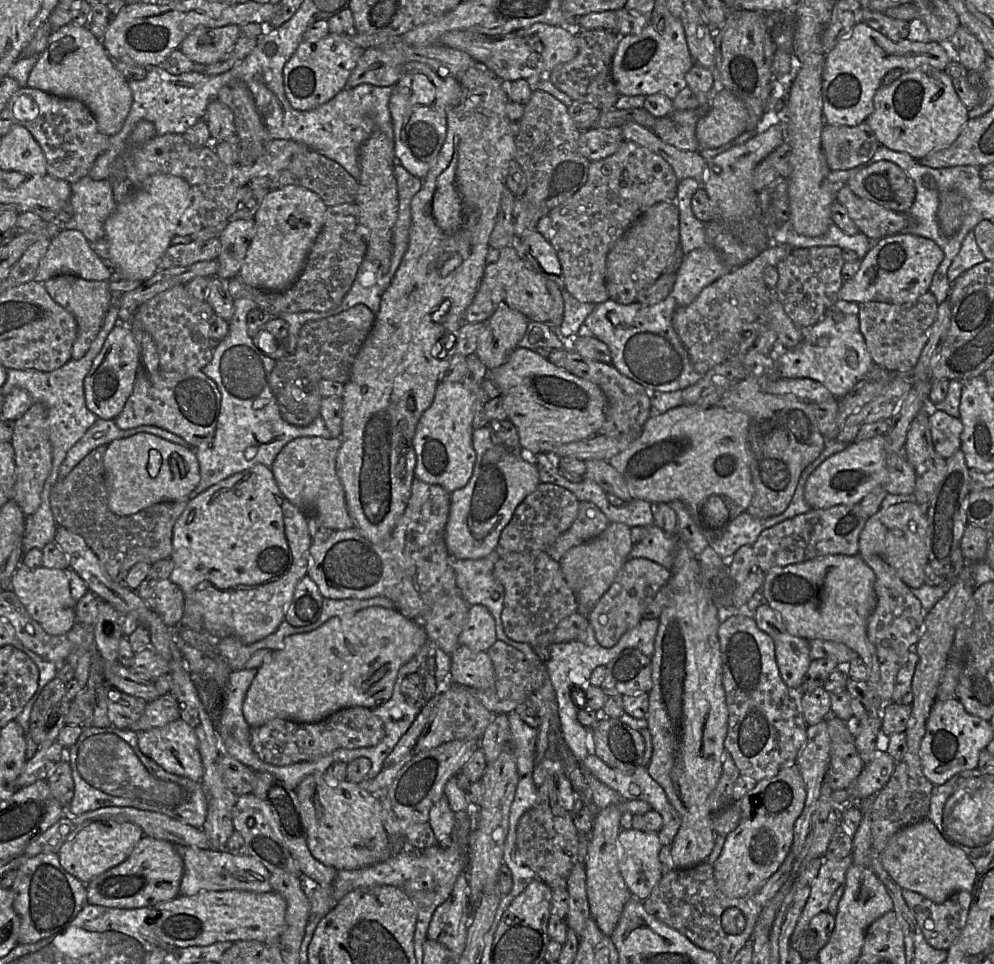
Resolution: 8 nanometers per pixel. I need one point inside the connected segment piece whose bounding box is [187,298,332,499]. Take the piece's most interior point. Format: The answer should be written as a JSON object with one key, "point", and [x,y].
{"point":[250,430]}

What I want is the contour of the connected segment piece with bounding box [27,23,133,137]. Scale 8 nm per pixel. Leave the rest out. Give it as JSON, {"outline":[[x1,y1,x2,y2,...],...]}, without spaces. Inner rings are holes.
{"outline":[[68,23,51,33,45,50,38,56,29,75,27,86,54,96,81,101,95,117,98,130,109,137,121,130,133,101,128,81,115,68,102,43,87,26,77,26,73,23]]}

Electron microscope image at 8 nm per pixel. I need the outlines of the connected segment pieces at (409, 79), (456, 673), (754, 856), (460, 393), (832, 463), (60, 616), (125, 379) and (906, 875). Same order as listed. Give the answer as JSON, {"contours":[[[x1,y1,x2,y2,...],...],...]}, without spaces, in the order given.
{"contours":[[[407,62,402,65,401,76,392,87,389,110,393,122,394,154,396,164,402,165,410,174,423,180,437,161,447,133,447,107,462,101,462,87,453,76,441,77,428,65,421,62]],[[459,646,451,655,449,679,479,690,492,687,495,671,487,651,474,651,467,646]],[[796,763,784,765,779,773,756,783,738,805,741,820,738,827,725,837,723,849,713,865,716,883,721,892,730,898,742,898,758,890,783,864,791,850,794,826,801,815,807,792,802,775]],[[441,380,432,405,422,414,413,444,417,456,415,477,442,486,449,493,464,487,473,474,476,451,473,447,475,394,463,382]],[[885,436,855,441,847,448,823,461,808,477,804,486,804,499,812,509,828,509,836,505,858,504,876,487,884,488,889,494,914,493,916,474,904,453,888,453,885,449]],[[21,564,11,577,9,588,19,598,29,615,53,636,70,631,76,623,76,603,71,595,66,570,45,567,28,568]],[[116,325,107,336,102,350,84,379,87,408,100,419,114,420,133,391,138,366,138,348,131,330,126,325]],[[928,818,896,832,879,855,884,869,902,889,921,894,937,904,943,903,950,896,960,891,971,893,978,875,966,853,948,843,935,824]]]}

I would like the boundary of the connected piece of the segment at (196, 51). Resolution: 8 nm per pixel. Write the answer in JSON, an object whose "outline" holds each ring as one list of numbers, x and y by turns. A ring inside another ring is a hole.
{"outline":[[196,27,181,43,179,50,191,61,205,66,218,61,229,52,239,38,240,27]]}

